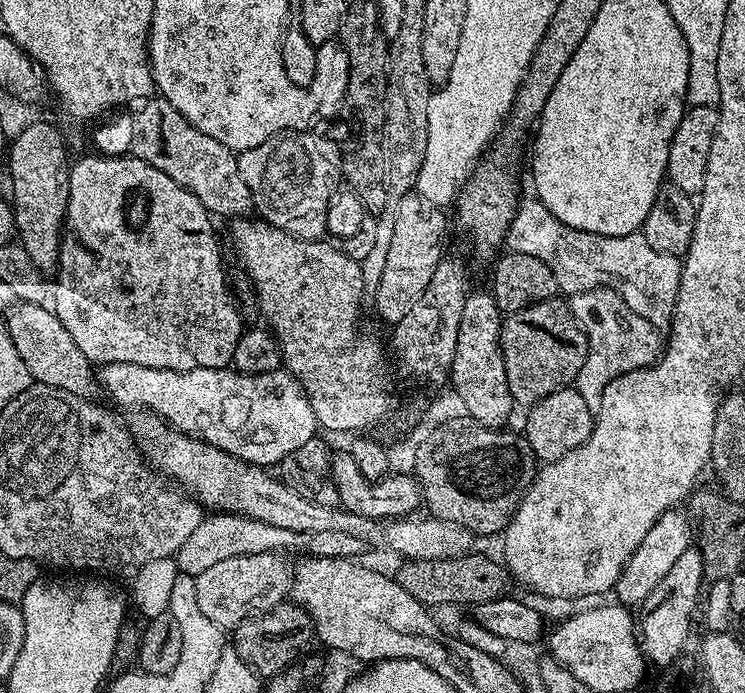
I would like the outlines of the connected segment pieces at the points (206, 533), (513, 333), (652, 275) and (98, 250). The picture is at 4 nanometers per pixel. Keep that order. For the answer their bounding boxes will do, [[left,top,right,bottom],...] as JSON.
[[174,512,366,576],[500,299,588,406],[506,198,681,330],[50,154,242,372]]

